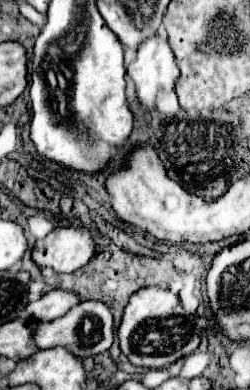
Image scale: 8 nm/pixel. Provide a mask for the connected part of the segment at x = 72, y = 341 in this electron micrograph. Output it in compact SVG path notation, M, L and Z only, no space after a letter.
M85 300L85 302L79 302L77 306L73 306L67 312L67 316L59 316L53 322L35 324L33 326L33 340L35 340L37 348L63 346L71 354L75 354L79 360L89 358L89 356L97 356L97 354L109 350L113 344L113 316L103 302Z

